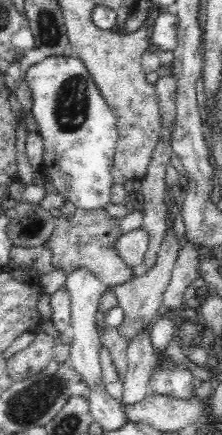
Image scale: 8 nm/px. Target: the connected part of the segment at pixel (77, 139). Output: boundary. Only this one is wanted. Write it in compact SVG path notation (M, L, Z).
M75 55L46 57L29 66L24 78L32 93L33 104L30 113L38 126L38 134L43 140L42 176L48 178L57 193L76 208L94 210L106 206L111 198L113 185L111 174L119 134L115 125L115 114L95 86L95 79Z

